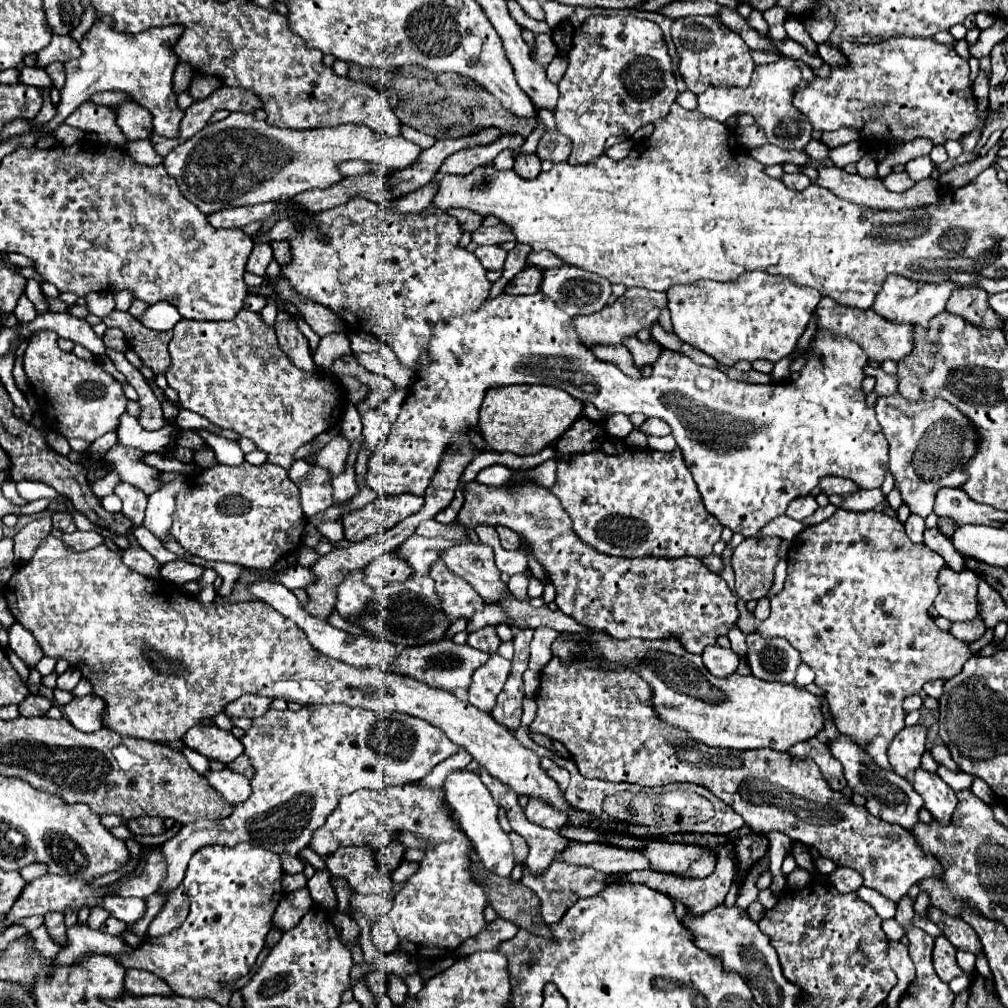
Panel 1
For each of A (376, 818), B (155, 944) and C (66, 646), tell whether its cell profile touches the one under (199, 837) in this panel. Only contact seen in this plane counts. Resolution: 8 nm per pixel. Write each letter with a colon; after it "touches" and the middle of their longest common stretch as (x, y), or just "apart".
A: touches (351, 794)
B: touches (227, 845)
C: touches (389, 712)

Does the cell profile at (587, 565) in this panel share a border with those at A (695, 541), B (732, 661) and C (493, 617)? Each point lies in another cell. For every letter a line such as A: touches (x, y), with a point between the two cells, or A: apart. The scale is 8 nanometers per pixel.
A: touches (604, 552)
B: touches (706, 647)
C: touches (575, 619)

